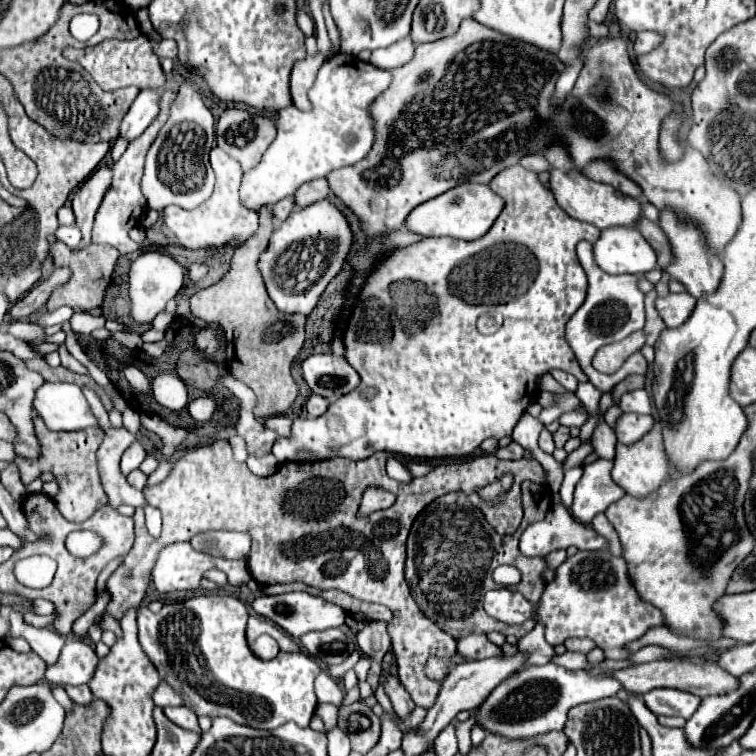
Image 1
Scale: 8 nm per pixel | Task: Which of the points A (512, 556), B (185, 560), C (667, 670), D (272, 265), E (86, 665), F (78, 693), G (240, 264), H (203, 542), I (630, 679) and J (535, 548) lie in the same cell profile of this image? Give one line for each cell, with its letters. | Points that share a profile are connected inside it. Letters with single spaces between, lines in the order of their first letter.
A
B
C I
D
E
F
G
H
J

